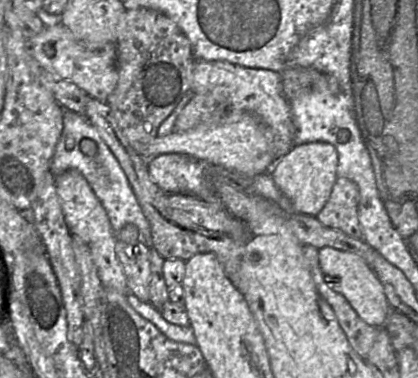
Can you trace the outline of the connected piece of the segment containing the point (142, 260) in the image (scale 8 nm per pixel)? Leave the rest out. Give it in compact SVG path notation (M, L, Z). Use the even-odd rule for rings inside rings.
M118 239L115 245L117 258L125 275L128 294L133 294L143 301L149 300L151 251L151 247L145 242L126 243Z

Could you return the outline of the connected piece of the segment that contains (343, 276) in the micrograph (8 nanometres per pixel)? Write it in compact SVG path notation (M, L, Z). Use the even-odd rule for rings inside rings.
M324 247L318 250L318 266L324 282L346 298L360 319L376 328L384 325L391 309L381 282L366 261L357 254Z

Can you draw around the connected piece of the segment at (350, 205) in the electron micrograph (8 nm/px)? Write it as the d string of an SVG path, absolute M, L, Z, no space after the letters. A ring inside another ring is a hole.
M337 177L328 201L315 217L326 227L361 239L362 231L357 215L358 201L356 185L347 178Z

